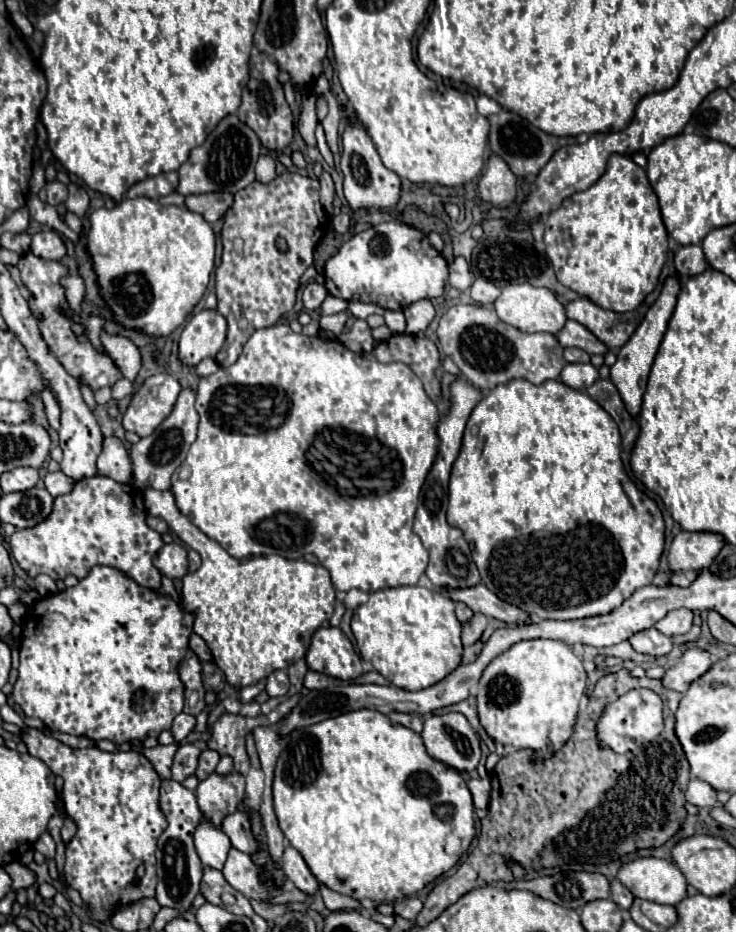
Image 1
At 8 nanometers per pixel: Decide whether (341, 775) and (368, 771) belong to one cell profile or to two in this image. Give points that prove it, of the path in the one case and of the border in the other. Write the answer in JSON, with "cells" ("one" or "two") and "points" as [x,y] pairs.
{"cells":"one","points":[[354,776]]}

